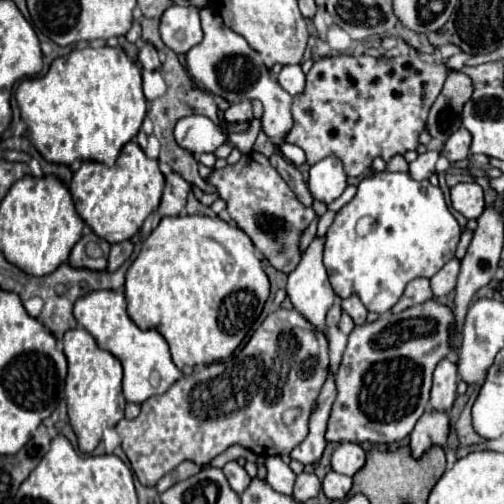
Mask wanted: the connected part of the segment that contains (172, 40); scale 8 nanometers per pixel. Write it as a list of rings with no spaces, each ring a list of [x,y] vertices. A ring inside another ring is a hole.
[[[193,5],[167,7],[165,13],[161,15],[159,33],[165,45],[169,45],[175,53],[187,53],[203,37],[199,23],[199,9]]]

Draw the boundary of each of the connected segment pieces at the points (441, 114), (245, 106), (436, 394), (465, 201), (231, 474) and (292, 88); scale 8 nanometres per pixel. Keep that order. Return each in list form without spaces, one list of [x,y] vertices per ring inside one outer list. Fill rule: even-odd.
[[[451,71],[447,75],[447,81],[435,99],[431,111],[429,111],[429,121],[427,121],[427,131],[433,137],[439,137],[441,141],[447,141],[453,131],[461,127],[461,113],[463,105],[471,99],[473,95],[473,83],[469,75],[461,71]]]
[[[239,101],[235,105],[231,105],[225,113],[223,113],[225,121],[229,123],[235,123],[235,121],[251,121],[253,119],[253,107],[251,107],[251,101]]]
[[[445,357],[437,363],[433,371],[433,387],[431,387],[431,401],[433,409],[449,411],[457,397],[457,367],[455,363]]]
[[[473,181],[473,183],[459,183],[451,187],[451,205],[455,211],[459,211],[467,219],[477,219],[483,209],[483,189]]]
[[[237,461],[227,463],[227,465],[223,467],[223,471],[225,471],[227,479],[229,479],[229,485],[231,485],[233,491],[239,493],[239,495],[241,495],[241,493],[247,489],[247,485],[251,483],[251,477],[247,475],[247,471],[245,471]]]
[[[285,65],[277,75],[277,81],[291,95],[297,95],[301,89],[305,89],[305,73],[301,71],[301,65]]]

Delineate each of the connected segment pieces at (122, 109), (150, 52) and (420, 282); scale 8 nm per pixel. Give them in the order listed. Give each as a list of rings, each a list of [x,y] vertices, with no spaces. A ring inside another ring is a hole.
[[[83,47],[83,49],[75,49],[71,51],[67,57],[59,57],[51,63],[47,75],[43,77],[33,77],[33,79],[23,79],[15,91],[15,99],[19,103],[19,109],[21,109],[21,119],[23,123],[27,125],[27,135],[31,139],[31,143],[37,147],[37,151],[49,161],[49,163],[63,163],[63,165],[71,165],[75,159],[79,161],[97,161],[97,163],[103,163],[107,167],[111,167],[115,161],[117,161],[117,155],[121,153],[123,145],[127,141],[131,141],[139,129],[141,129],[141,121],[145,119],[147,115],[147,101],[143,97],[143,89],[141,89],[141,69],[139,65],[135,65],[121,47],[99,47],[99,49],[93,49],[93,47]]]
[[[145,43],[141,49],[139,49],[139,63],[145,71],[155,71],[161,67],[161,61],[159,61],[159,55],[157,55],[157,49],[149,43]]]
[[[417,277],[417,279],[413,279],[413,281],[405,287],[403,297],[397,301],[397,305],[395,305],[391,311],[393,311],[393,313],[401,313],[401,311],[405,311],[407,307],[425,303],[427,299],[433,299],[433,291],[431,291],[431,287],[429,287],[429,279]]]

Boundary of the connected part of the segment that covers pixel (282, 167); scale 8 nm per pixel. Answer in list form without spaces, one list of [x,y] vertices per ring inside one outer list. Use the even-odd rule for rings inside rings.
[[[273,153],[269,159],[271,159],[271,165],[281,173],[281,177],[283,177],[283,179],[287,181],[287,185],[293,189],[293,193],[297,195],[297,199],[299,199],[303,205],[311,205],[311,203],[313,203],[313,197],[311,197],[311,193],[309,193],[309,189],[307,189],[307,185],[305,185],[305,181],[303,181],[301,171],[299,171],[295,165],[287,163],[281,153]]]

